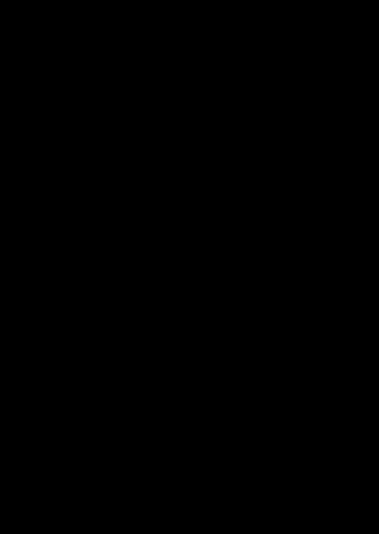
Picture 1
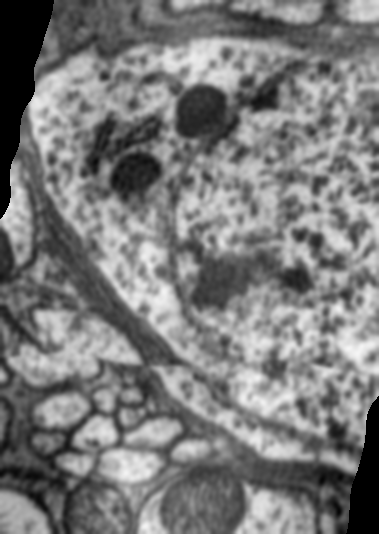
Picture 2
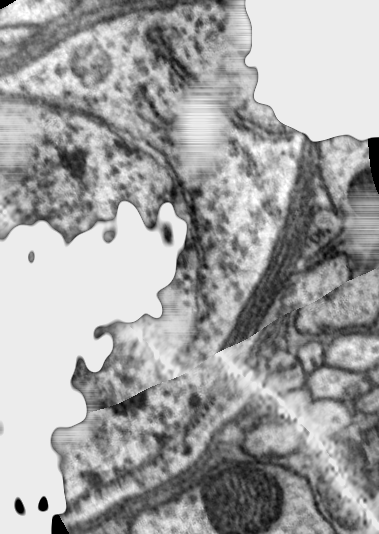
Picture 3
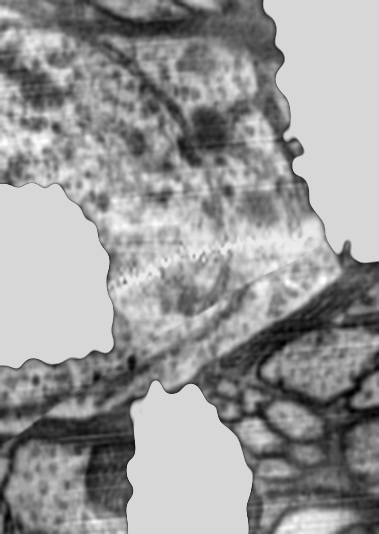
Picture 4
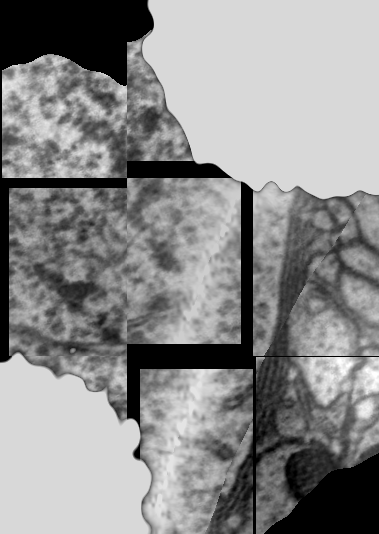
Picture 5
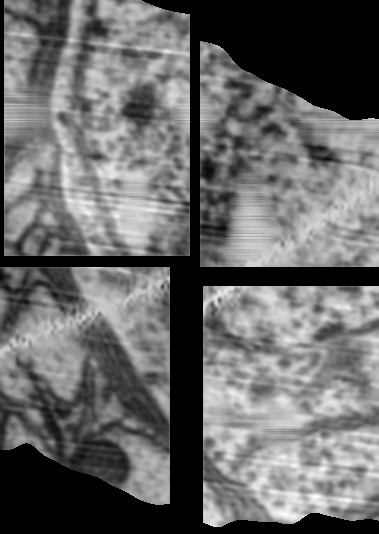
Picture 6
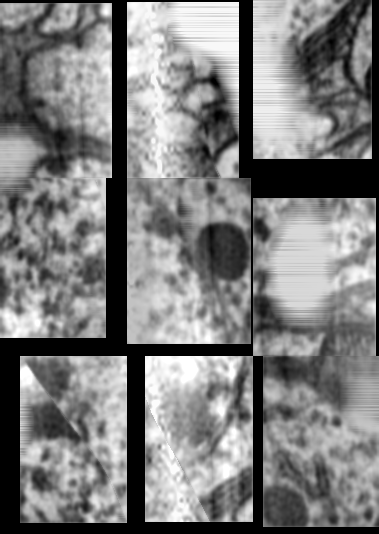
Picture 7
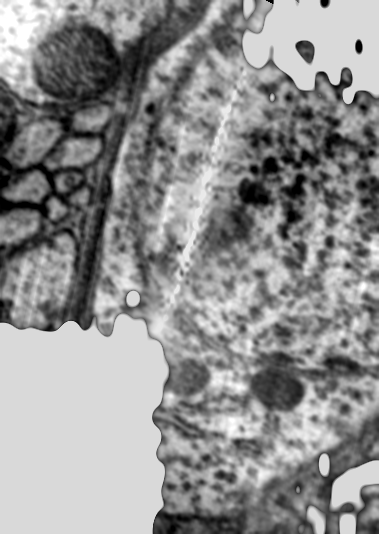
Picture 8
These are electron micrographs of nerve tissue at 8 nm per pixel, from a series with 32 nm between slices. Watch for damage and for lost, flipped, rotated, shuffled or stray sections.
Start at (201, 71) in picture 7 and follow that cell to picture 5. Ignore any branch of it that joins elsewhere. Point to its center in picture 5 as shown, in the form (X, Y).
(359, 260)

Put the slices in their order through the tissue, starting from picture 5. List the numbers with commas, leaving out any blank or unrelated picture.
5, 3, 6, 4, 8, 2, 7

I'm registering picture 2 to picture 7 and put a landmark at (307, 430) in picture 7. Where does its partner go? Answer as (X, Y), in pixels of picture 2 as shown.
(131, 90)

